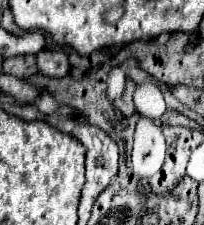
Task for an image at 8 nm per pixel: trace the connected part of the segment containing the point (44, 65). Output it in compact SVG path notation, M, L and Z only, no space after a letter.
M42 50L38 54L38 68L46 76L56 76L62 78L70 72L70 62L68 56L62 50Z

